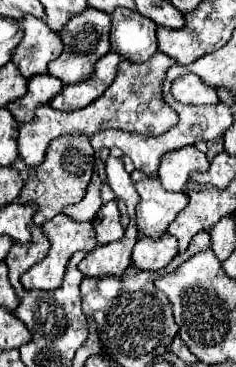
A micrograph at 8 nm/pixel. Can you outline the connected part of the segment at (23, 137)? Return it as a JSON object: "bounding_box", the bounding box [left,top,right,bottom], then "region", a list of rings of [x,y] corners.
{"bounding_box":[18,52,178,168],"region":[[[156,52],[150,60],[142,64],[134,64],[124,60],[118,66],[118,74],[110,88],[92,104],[86,108],[78,108],[72,112],[60,112],[56,108],[50,108],[50,104],[38,108],[36,120],[20,124],[20,136],[18,136],[18,152],[26,166],[36,168],[44,162],[48,144],[64,134],[84,134],[94,136],[100,130],[106,128],[118,128],[124,132],[138,132],[142,136],[158,136],[170,130],[178,122],[178,114],[162,102],[162,80],[166,76],[166,70],[174,64],[170,56],[164,56],[162,52]]]}

